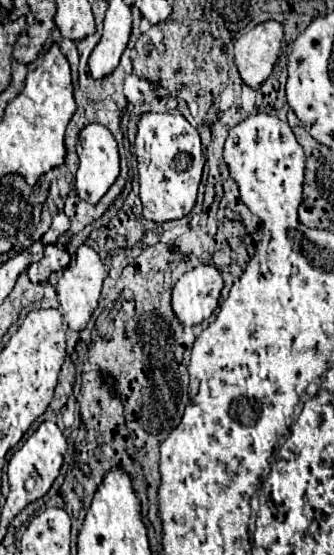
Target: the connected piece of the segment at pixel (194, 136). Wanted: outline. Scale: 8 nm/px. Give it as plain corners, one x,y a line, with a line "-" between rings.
142,113
134,149
138,157
138,181
144,217
162,223
188,215
196,203
196,191
206,161
198,131
182,115

